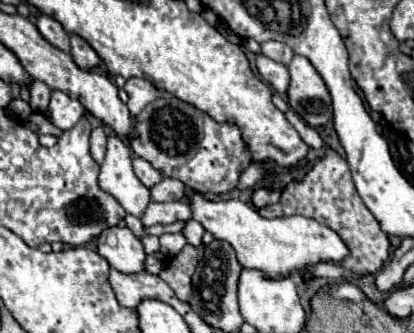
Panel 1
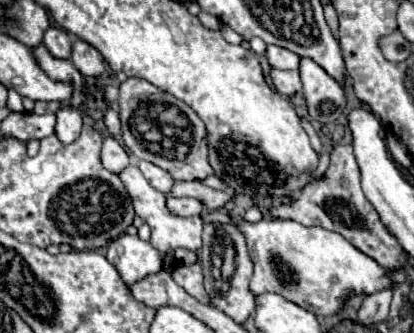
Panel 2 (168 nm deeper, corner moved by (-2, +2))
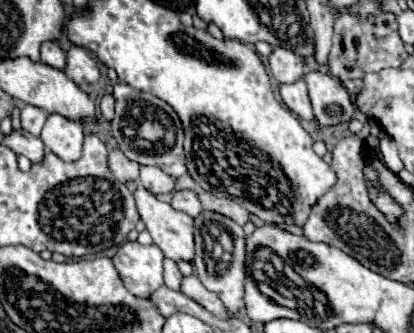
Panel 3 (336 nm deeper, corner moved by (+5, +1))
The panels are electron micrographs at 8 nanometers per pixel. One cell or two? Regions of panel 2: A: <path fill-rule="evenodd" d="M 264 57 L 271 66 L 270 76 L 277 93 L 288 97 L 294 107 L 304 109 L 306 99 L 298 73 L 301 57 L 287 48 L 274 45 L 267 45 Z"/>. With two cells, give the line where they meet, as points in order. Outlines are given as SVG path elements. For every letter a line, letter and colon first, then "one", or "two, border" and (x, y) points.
A: two, border (271, 69), (275, 67), (277, 69), (297, 71)

